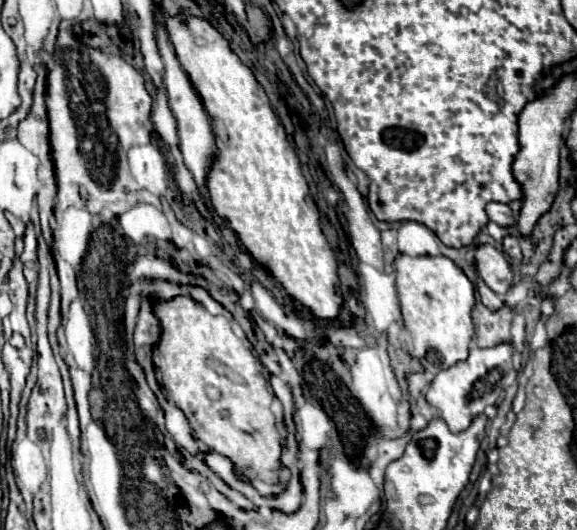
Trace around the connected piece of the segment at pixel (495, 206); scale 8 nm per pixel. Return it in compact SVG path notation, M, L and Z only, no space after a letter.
M489 203L489 205L487 205L487 215L489 215L489 219L491 219L493 223L497 223L499 227L513 227L515 221L517 221L517 219L513 217L509 205L505 205L505 203Z

